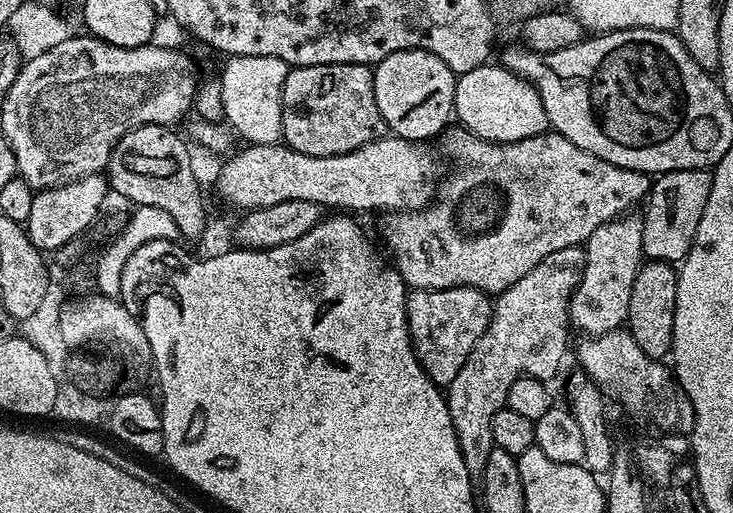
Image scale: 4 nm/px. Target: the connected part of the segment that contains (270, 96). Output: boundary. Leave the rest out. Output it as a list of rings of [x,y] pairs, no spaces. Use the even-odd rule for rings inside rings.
[[[234,56],[218,77],[222,90],[224,120],[237,137],[248,144],[279,144],[282,130],[282,86],[289,64],[269,56]]]

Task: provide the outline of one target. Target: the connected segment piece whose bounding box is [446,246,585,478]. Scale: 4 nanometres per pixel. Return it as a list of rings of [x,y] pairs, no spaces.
[[[580,246],[554,250],[554,254],[546,254],[530,274],[522,274],[514,286],[499,293],[492,306],[488,329],[478,338],[474,350],[470,350],[466,366],[462,366],[454,382],[447,385],[450,422],[454,422],[462,462],[466,462],[466,470],[474,478],[486,470],[494,446],[490,425],[494,414],[507,405],[510,386],[523,376],[552,382],[568,352],[568,304],[582,278],[584,253],[585,249]]]

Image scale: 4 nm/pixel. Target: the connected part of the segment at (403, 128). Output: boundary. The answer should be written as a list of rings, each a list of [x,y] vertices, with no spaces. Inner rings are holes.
[[[417,48],[402,50],[379,60],[374,66],[372,77],[374,78],[374,98],[378,102],[378,110],[382,110],[382,118],[391,135],[413,142],[428,142],[431,141],[431,136],[439,137],[449,127],[456,106],[458,76],[457,73],[451,72],[446,62],[442,62],[442,58]]]

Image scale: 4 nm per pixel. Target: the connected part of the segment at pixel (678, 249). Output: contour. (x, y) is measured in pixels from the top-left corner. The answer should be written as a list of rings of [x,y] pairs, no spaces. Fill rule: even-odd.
[[[703,168],[665,172],[651,181],[648,199],[642,208],[642,246],[648,260],[663,260],[670,265],[683,261],[694,242],[694,234],[698,234],[698,222],[702,222],[711,185],[711,171]]]

